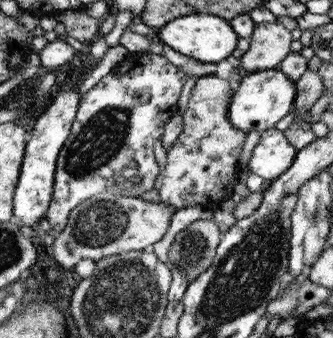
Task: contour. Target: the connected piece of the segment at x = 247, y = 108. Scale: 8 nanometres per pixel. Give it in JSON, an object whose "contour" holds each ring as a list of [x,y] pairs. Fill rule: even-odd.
{"contour":[[[271,68],[252,72],[243,77],[239,88],[232,92],[232,105],[229,105],[229,122],[233,127],[248,133],[273,128],[293,109],[293,99],[297,95],[296,83],[285,72]]]}

